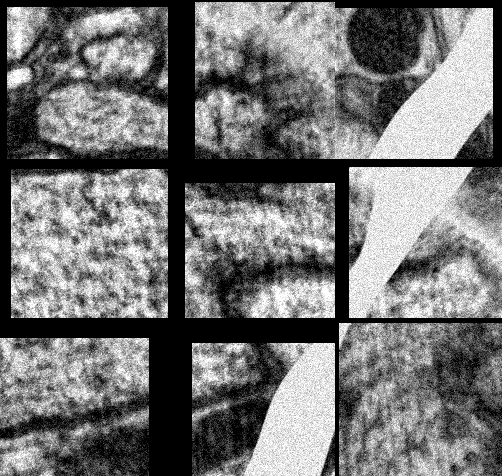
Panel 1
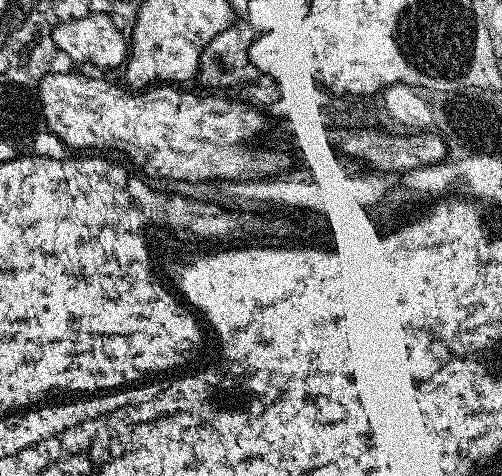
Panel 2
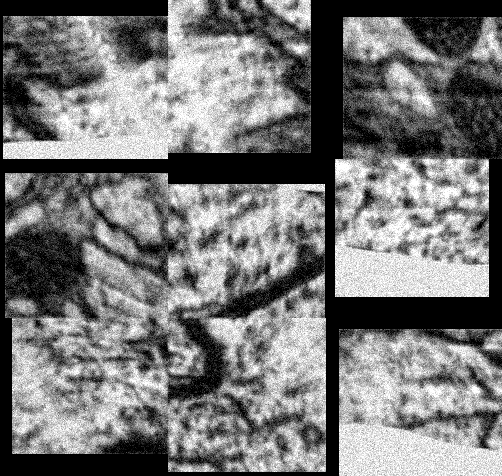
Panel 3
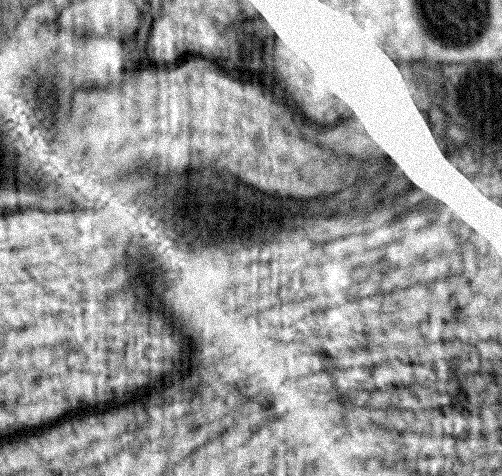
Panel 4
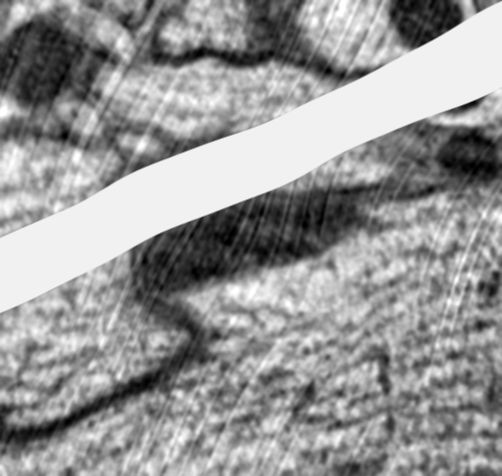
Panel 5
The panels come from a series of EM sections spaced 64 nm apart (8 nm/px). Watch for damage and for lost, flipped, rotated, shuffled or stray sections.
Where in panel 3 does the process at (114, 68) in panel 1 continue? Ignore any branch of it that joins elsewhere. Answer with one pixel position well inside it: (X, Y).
(133, 208)

